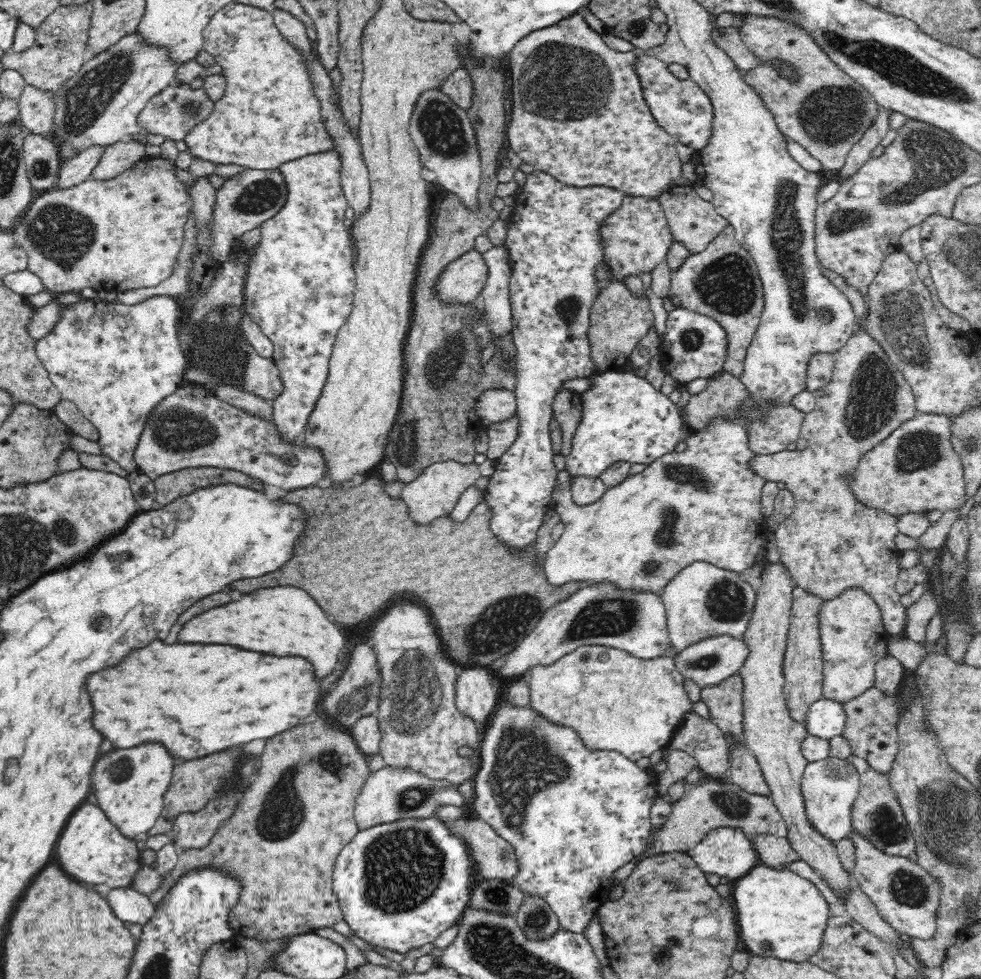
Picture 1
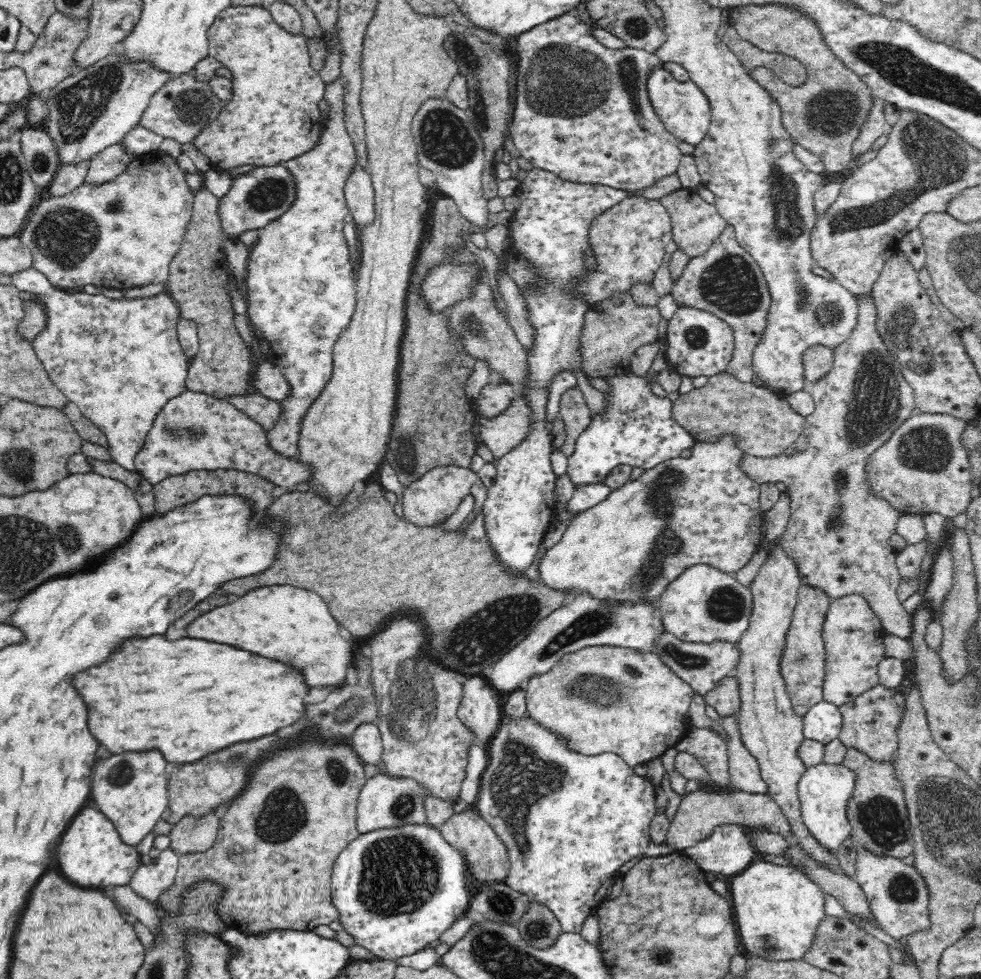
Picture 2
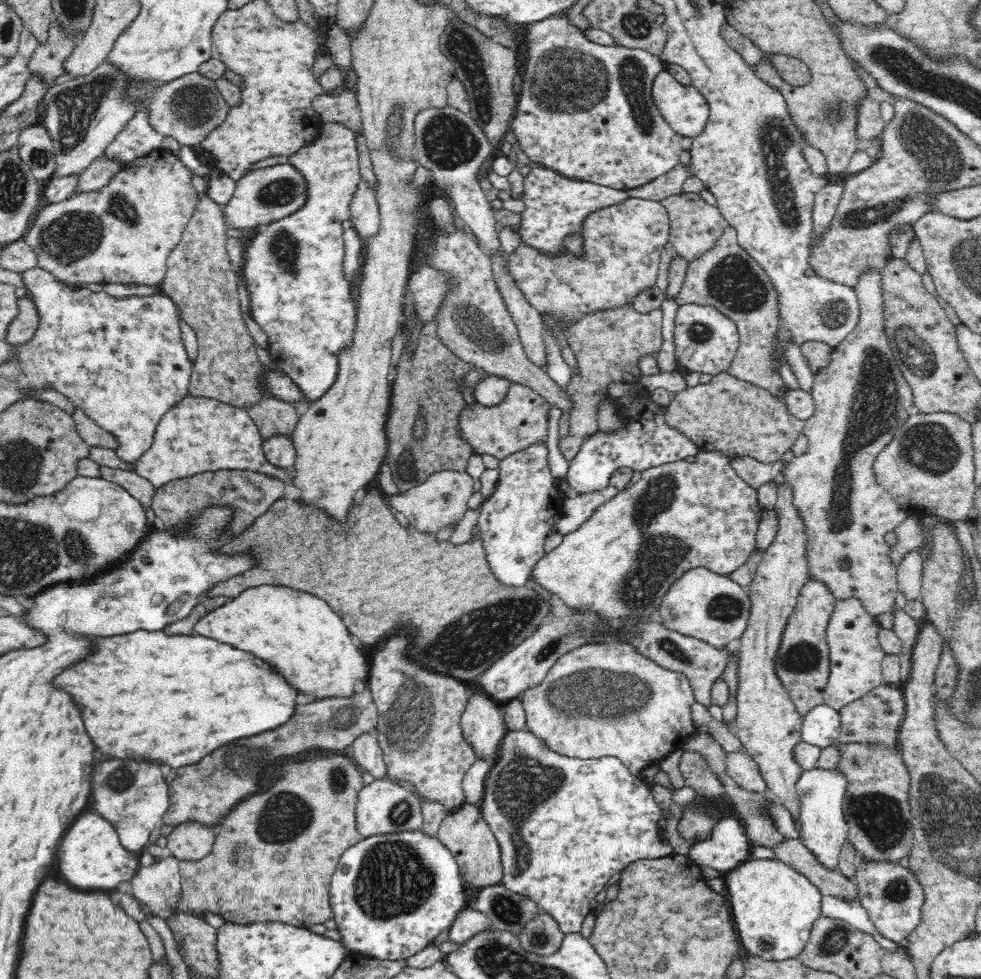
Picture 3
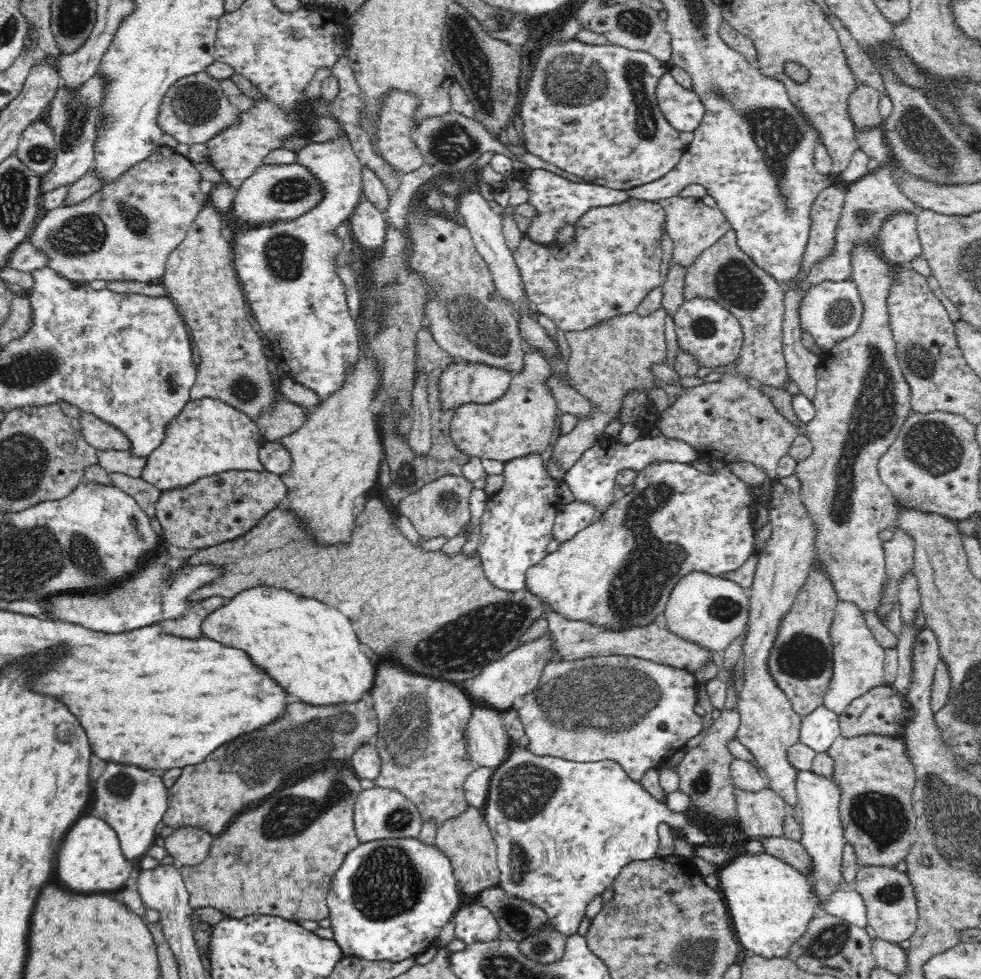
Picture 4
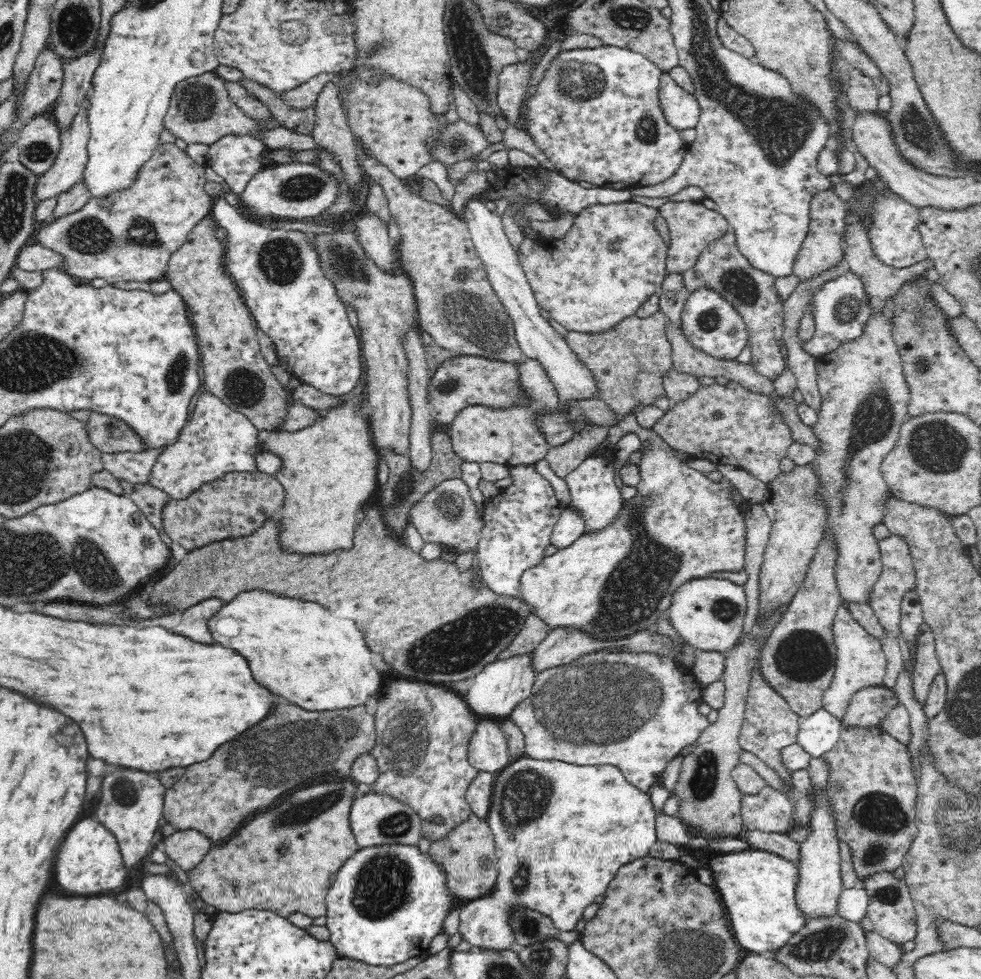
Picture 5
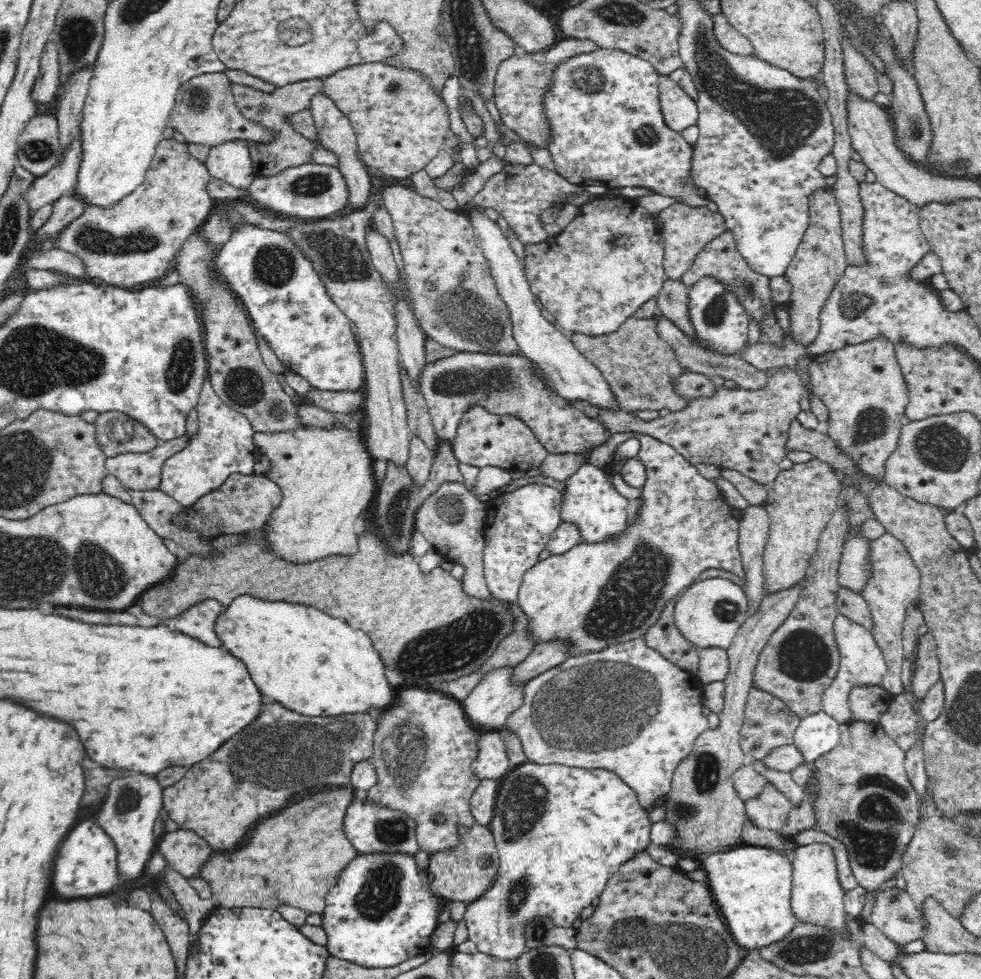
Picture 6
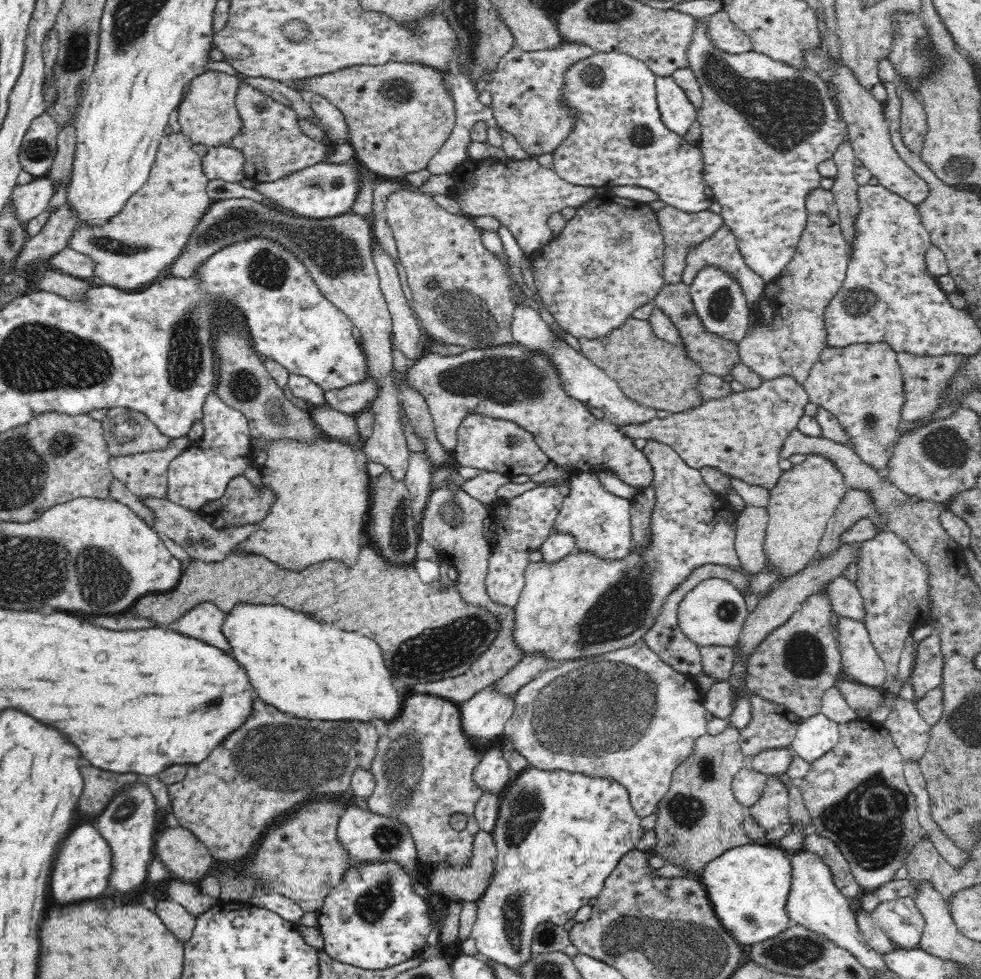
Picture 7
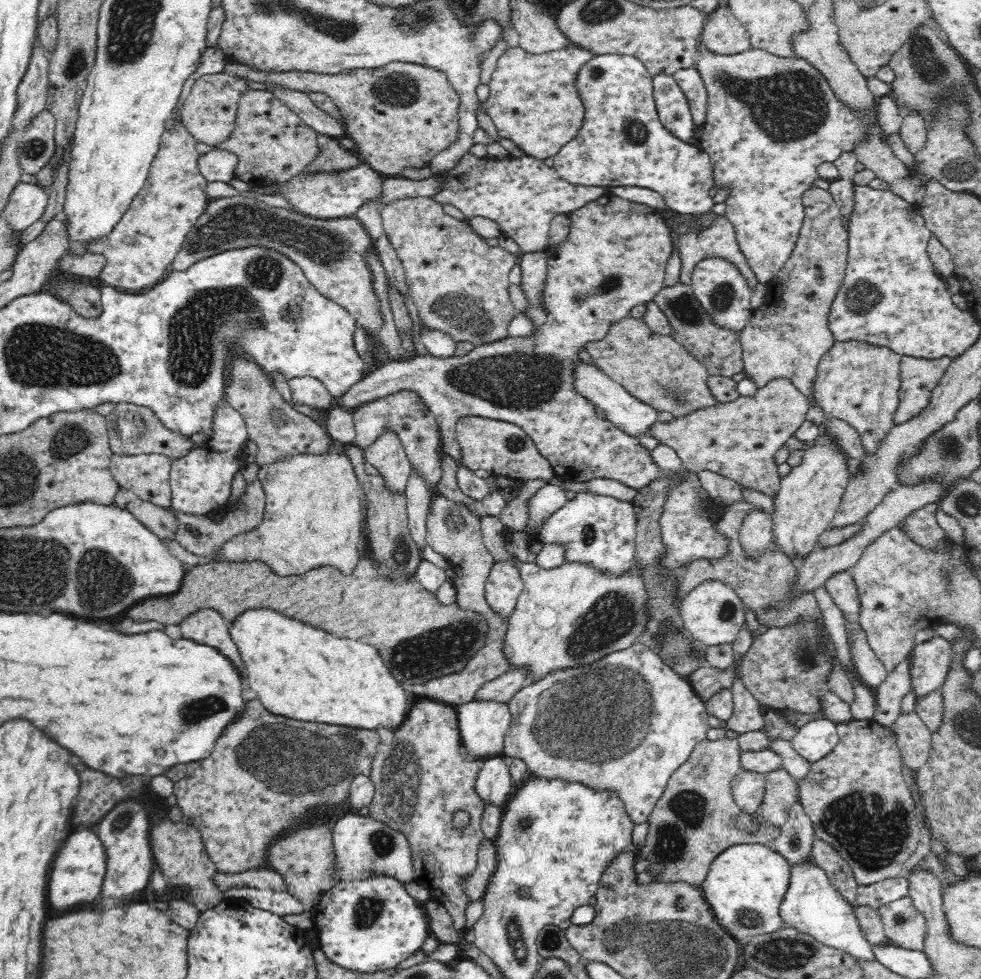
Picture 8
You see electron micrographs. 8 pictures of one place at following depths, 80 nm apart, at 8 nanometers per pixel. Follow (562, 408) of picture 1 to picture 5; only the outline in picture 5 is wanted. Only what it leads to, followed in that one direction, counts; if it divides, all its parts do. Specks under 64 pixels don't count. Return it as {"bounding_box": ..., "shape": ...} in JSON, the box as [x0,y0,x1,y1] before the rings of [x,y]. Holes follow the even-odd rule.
{"bounding_box":[545,309,673,479],"shape":[[[659,309],[647,318],[631,314],[599,333],[581,333],[570,327],[563,329],[573,356],[587,368],[595,382],[596,396],[608,406],[613,416],[622,416],[632,407],[648,408],[664,394],[662,378],[673,366],[673,351],[666,334],[669,324],[668,317]],[[584,422],[566,442],[551,446],[545,456],[553,472],[564,479],[607,438],[610,425]]]}

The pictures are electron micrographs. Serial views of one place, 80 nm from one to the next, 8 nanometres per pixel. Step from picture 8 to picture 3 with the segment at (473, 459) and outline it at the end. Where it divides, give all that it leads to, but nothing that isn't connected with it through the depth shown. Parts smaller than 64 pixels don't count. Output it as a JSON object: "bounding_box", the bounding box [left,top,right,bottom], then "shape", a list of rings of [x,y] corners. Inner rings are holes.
{"bounding_box":[460,249,551,460],"shape":[[[503,249],[494,251],[490,256],[493,279],[504,304],[516,325],[523,349],[532,362],[541,368],[546,364],[545,340],[539,312],[528,302],[519,290],[509,271],[507,254]],[[511,384],[508,396],[498,406],[488,408],[477,402],[467,404],[467,409],[460,418],[464,437],[474,447],[475,454],[488,453],[500,460],[509,454],[522,450],[534,441],[548,438],[548,416],[551,405],[533,390]]]}

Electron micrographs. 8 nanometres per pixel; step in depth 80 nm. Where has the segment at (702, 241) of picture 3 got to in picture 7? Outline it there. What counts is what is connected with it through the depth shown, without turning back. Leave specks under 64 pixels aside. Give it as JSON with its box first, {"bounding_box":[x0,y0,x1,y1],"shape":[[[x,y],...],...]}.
{"bounding_box":[656,205,723,284],"shape":[[[670,205],[657,210],[656,215],[665,242],[664,280],[666,284],[680,283],[682,282],[681,278],[686,264],[684,258],[686,258],[688,246],[700,244],[700,241],[708,238],[712,232],[718,230],[718,226],[723,222],[722,215],[712,212],[710,209],[697,213],[682,212],[682,210]]]}

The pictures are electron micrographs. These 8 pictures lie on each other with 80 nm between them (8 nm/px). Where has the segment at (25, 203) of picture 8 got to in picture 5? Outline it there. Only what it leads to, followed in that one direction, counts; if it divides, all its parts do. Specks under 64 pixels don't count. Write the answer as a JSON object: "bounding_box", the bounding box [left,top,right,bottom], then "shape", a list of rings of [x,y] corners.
{"bounding_box":[35,90,93,202],"shape":[[[93,90],[88,92],[80,101],[76,114],[71,118],[71,123],[68,126],[60,126],[60,150],[54,164],[38,179],[35,192],[37,202],[51,196],[59,196],[60,193],[66,192],[83,179],[89,158],[88,144],[91,134],[88,126],[88,110],[90,110],[91,106],[92,93]]]}

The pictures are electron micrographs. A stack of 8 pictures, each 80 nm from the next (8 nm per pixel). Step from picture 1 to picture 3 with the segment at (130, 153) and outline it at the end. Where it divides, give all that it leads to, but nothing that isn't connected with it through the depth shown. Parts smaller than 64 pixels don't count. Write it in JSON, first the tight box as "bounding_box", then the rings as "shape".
{"bounding_box":[76,156,126,191],"shape":[[[102,156],[94,159],[79,175],[76,191],[91,191],[106,186],[116,174],[124,170],[126,164],[116,158]]]}

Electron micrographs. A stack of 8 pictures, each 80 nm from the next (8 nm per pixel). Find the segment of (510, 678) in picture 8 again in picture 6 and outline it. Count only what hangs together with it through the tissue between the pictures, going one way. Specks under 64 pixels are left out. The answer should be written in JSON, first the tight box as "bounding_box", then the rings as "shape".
{"bounding_box":[511,641,568,684],"shape":[[[562,641],[537,644],[523,662],[513,668],[511,684],[526,684],[531,678],[562,664],[568,657],[568,647]]]}

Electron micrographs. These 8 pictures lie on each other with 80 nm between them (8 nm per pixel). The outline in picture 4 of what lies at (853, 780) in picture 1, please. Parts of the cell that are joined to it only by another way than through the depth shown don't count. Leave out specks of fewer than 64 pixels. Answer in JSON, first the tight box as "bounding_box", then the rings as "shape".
{"bounding_box":[796,771,844,899],"shape":[[[800,771],[796,778],[797,797],[800,800],[799,825],[803,830],[799,842],[812,857],[814,870],[808,876],[816,895],[821,899],[837,890],[842,881],[841,860],[844,845],[844,828],[840,818],[840,781],[832,776],[822,776],[816,772]]]}

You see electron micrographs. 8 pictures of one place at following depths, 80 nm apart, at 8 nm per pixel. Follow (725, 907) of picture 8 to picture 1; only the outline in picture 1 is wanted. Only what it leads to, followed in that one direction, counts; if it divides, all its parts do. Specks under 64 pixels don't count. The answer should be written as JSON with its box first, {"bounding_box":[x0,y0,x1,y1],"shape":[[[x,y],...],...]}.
{"bounding_box":[732,863,831,963],"shape":[[[760,863],[735,881],[732,895],[740,936],[752,954],[797,963],[808,962],[819,954],[831,918],[830,909],[808,879],[788,869],[778,870]]]}

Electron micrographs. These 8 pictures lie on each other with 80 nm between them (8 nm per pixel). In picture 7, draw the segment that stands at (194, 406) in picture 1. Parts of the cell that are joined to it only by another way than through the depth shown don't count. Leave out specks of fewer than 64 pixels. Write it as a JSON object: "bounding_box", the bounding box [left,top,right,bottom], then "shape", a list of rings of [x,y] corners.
{"bounding_box":[168,392,256,512],"shape":[[[209,392],[201,411],[204,434],[192,441],[182,454],[177,455],[168,467],[168,499],[187,510],[200,512],[226,493],[226,485],[234,477],[242,476],[248,466],[256,466],[252,458],[252,430],[247,418],[235,408],[228,406],[216,393]]]}

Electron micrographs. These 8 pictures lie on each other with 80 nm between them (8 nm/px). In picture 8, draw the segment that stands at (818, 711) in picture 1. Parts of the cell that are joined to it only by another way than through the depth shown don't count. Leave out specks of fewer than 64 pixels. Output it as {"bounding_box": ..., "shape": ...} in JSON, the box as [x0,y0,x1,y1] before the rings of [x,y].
{"bounding_box":[792,718,840,765],"shape":[[[816,718],[808,721],[792,737],[792,750],[813,765],[836,748],[840,740],[837,725],[828,719]]]}

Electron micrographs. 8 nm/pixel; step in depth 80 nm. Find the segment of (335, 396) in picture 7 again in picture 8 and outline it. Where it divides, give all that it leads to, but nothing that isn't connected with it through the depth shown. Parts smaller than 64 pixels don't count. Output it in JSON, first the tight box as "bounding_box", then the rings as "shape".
{"bounding_box":[335,192,676,490],"shape":[[[611,192],[568,215],[571,232],[567,241],[547,250],[547,281],[544,289],[547,319],[543,324],[544,331],[532,332],[527,337],[498,338],[475,346],[468,354],[459,357],[440,358],[432,355],[418,356],[411,361],[390,361],[378,370],[369,371],[346,394],[335,398],[335,403],[354,409],[398,390],[413,390],[423,398],[436,417],[442,452],[458,464],[463,461],[463,454],[459,446],[450,448],[450,434],[461,417],[479,416],[520,427],[535,442],[540,454],[548,459],[556,476],[564,482],[611,478],[638,490],[660,477],[660,468],[653,462],[651,450],[640,443],[639,437],[631,437],[608,419],[598,418],[596,406],[577,393],[573,383],[575,368],[579,365],[579,361],[576,361],[579,359],[578,353],[588,343],[603,339],[610,327],[630,314],[634,306],[645,305],[665,288],[665,266],[676,253],[674,231],[664,221],[661,211],[622,199]]]}

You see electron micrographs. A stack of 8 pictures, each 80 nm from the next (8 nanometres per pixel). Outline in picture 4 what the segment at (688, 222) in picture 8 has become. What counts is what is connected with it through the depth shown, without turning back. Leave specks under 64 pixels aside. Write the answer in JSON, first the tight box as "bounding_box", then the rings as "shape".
{"bounding_box":[683,229,787,391],"shape":[[[734,229],[715,242],[710,248],[706,248],[700,256],[687,267],[684,283],[683,300],[692,298],[705,298],[717,302],[724,310],[727,310],[740,323],[743,332],[743,343],[736,357],[736,368],[731,372],[739,377],[748,378],[754,383],[769,386],[776,390],[784,391],[786,388],[787,364],[783,353],[783,322],[785,317],[784,292],[780,284],[754,260],[748,256],[738,245]]]}

